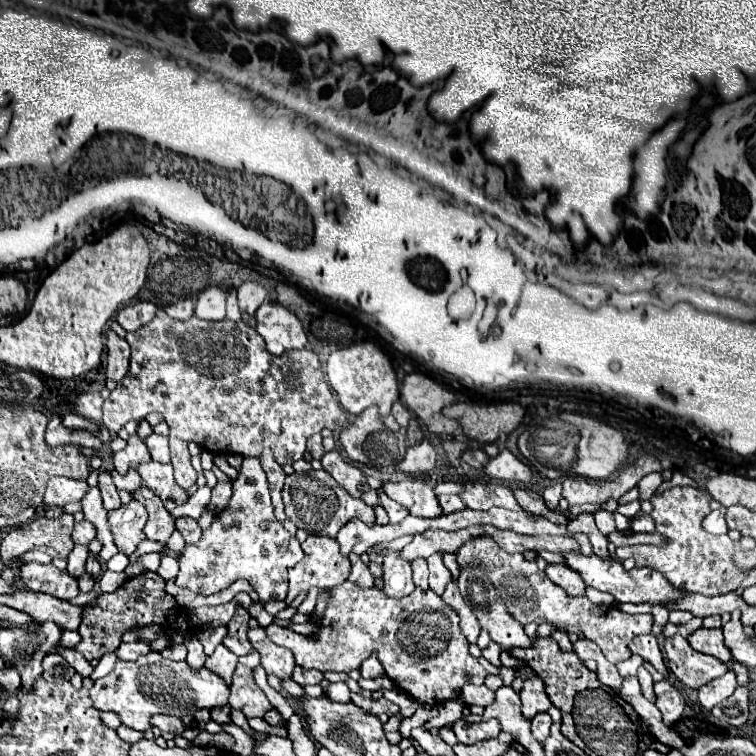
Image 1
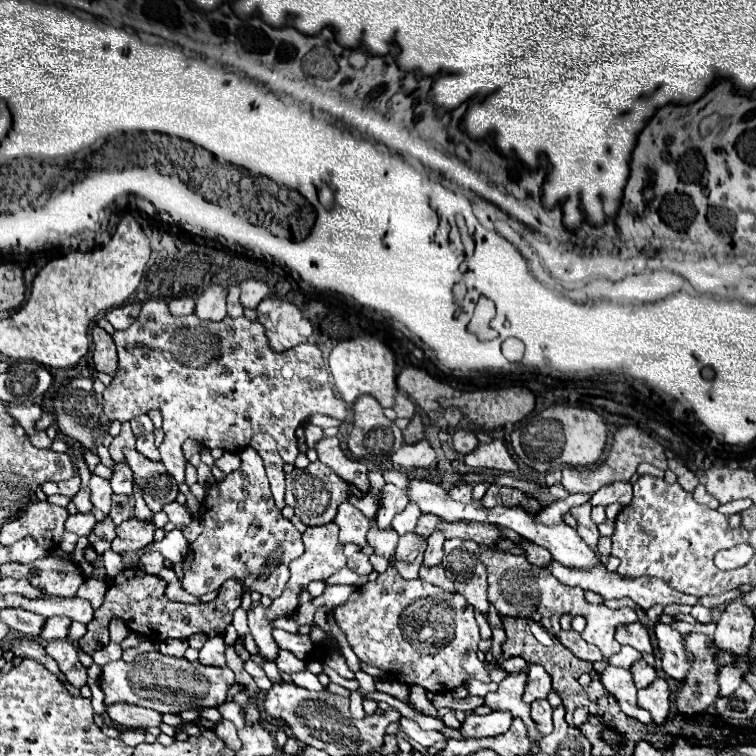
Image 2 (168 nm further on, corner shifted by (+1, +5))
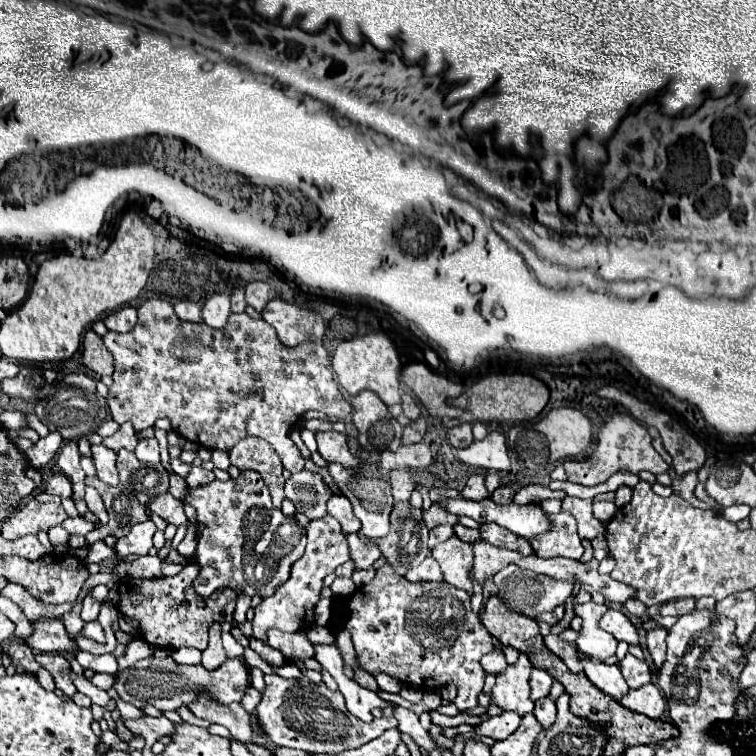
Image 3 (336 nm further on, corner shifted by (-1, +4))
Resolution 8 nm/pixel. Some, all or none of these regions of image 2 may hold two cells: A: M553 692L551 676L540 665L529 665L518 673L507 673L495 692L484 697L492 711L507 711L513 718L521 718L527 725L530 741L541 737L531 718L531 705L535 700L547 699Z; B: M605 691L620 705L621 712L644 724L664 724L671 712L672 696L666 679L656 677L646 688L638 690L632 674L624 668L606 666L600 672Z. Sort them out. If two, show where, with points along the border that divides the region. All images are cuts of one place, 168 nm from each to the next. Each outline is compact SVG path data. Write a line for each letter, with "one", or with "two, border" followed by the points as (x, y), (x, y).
A: two, border (529, 667), (522, 698), (530, 705)
B: two, border (638, 690), (636, 693), (636, 704), (648, 713), (653, 722)

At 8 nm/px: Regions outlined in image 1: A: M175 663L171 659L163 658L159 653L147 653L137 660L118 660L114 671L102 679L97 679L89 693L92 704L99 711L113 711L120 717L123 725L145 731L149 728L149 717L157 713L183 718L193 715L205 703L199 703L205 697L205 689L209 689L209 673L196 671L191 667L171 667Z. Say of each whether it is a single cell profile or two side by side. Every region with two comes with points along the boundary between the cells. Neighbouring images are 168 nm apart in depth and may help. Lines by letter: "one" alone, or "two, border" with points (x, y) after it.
A: one

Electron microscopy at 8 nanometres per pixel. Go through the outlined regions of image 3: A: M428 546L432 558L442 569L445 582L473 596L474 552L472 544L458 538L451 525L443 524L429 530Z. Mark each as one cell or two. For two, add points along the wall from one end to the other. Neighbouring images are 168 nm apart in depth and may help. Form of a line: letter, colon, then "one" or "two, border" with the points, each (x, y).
A: two, border (454, 534), (442, 541), (431, 550)

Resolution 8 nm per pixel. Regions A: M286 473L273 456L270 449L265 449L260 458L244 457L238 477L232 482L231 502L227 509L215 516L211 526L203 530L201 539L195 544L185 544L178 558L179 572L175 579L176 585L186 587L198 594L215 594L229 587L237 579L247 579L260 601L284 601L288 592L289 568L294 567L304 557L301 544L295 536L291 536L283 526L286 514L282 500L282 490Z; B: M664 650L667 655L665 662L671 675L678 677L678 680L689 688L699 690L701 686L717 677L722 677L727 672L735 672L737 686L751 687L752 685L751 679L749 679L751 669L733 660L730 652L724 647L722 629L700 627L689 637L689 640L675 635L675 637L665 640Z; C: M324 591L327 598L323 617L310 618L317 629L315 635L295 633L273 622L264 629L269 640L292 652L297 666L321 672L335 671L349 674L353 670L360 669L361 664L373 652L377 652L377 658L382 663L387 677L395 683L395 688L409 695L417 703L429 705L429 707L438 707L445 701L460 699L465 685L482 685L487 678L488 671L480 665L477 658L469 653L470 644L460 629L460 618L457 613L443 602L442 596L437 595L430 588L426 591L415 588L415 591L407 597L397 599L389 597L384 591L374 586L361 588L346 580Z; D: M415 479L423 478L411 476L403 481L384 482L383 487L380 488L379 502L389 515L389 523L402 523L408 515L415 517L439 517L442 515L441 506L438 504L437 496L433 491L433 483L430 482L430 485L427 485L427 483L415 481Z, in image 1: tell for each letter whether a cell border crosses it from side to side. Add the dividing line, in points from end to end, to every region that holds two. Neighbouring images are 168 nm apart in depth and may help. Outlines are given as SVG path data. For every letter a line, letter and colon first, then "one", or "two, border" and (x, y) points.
A: two, border (259, 458), (259, 464), (266, 476), (274, 516), (282, 524)
B: two, border (688, 640), (700, 652), (716, 656), (724, 661), (732, 660)
C: one
D: two, border (380, 491), (398, 502), (410, 514)

